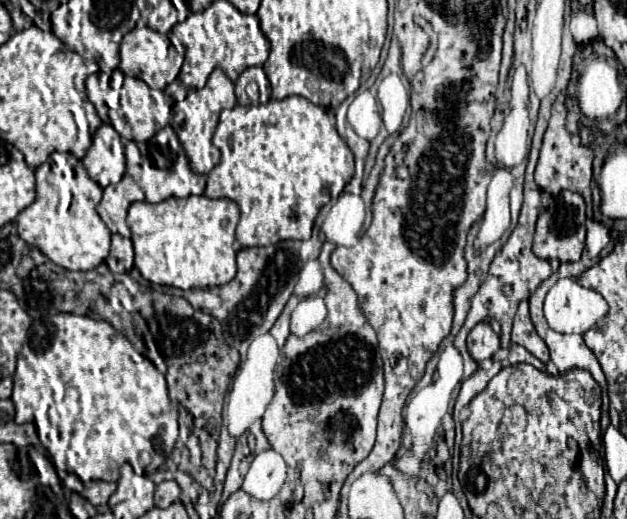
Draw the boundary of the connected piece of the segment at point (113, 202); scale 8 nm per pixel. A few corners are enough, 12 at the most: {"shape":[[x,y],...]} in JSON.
{"shape":[[129,175],[105,187],[97,213],[111,233],[129,237],[125,221],[141,187]]}

